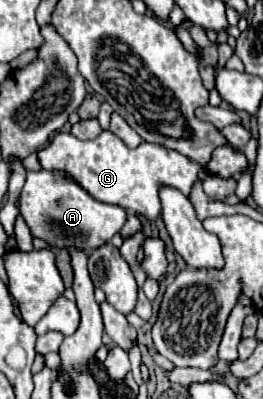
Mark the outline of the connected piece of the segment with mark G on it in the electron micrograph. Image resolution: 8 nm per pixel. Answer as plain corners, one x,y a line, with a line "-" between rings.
102,131
94,141
82,141
70,133
58,133
48,147
38,151
38,157
44,169
62,169
72,175
94,199
118,205
150,221
158,219
162,211
158,189
162,185
176,187
188,197
192,185
198,181
200,169
178,151
156,143
142,143
140,147
130,149
112,131

